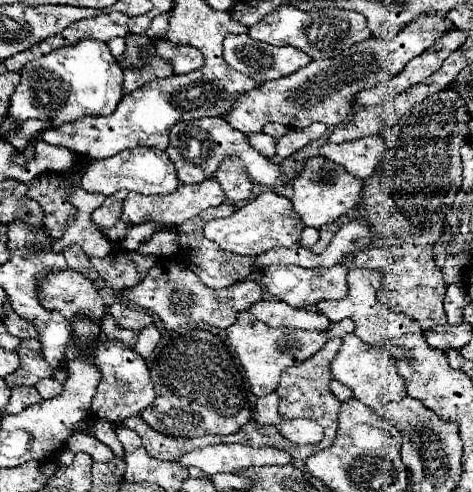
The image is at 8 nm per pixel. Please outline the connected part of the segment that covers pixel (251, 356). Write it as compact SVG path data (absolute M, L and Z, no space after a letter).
M242 311L236 319L236 323L228 329L228 339L230 347L240 359L244 373L250 381L252 393L256 397L262 397L266 393L272 393L278 387L280 373L286 367L292 367L294 363L302 363L310 359L316 351L320 351L332 337L344 337L354 331L354 321L352 319L342 319L338 323L332 323L326 331L306 331L306 329L272 329L264 323L260 323L250 311Z

